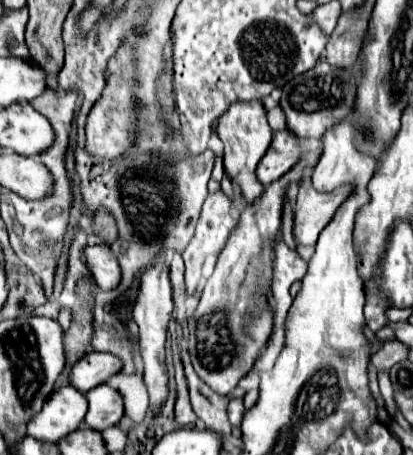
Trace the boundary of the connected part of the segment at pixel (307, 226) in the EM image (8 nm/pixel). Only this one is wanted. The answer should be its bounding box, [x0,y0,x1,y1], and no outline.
[294,173,354,245]

